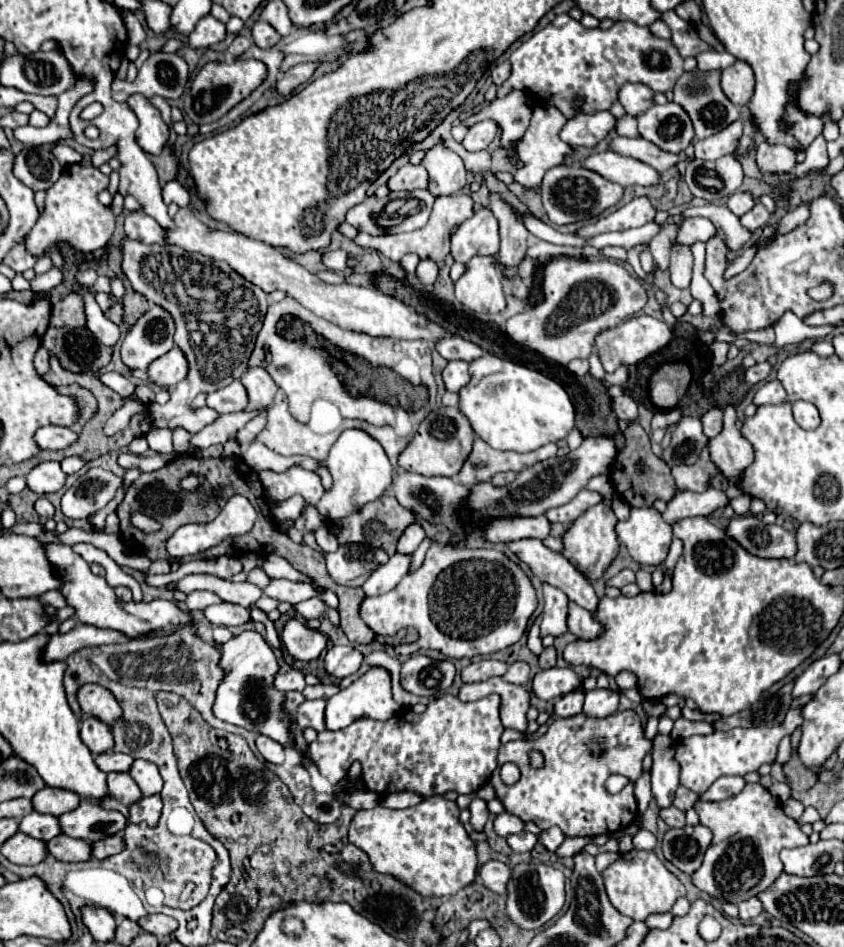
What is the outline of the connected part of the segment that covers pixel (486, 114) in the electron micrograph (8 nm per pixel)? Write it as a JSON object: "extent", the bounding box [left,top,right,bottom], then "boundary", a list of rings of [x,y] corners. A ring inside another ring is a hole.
{"extent":[453,90,531,152],"boundary":[[[515,90],[515,92],[509,92],[505,98],[495,98],[489,106],[481,108],[479,112],[467,118],[457,118],[453,126],[469,128],[485,118],[493,118],[501,124],[501,146],[509,152],[515,152],[515,144],[523,138],[529,126],[531,108],[525,102],[525,94]]]}

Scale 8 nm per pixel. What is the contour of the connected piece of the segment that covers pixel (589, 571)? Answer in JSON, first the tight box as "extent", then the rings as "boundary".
{"extent":[563,502,619,578],"boundary":[[[599,502],[597,506],[589,508],[565,532],[565,536],[563,536],[563,544],[565,544],[563,556],[571,558],[575,568],[581,570],[587,578],[599,578],[605,572],[605,568],[611,564],[611,560],[617,556],[617,550],[619,550],[619,542],[617,542],[617,534],[615,534],[615,524],[617,524],[617,518],[615,518],[613,510],[609,508],[609,504]]]}

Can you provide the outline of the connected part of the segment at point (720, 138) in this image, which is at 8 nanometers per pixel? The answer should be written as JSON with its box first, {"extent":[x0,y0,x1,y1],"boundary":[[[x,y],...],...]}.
{"extent":[695,120,743,160],"boundary":[[[739,120],[731,126],[727,126],[723,132],[717,132],[715,136],[709,136],[705,140],[697,140],[695,142],[695,158],[717,160],[725,154],[733,154],[741,134],[743,134],[743,122]]]}

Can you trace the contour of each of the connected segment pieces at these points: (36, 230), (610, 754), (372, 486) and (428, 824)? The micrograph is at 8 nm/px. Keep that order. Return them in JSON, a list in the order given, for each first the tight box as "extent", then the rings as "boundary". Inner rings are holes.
[{"extent":[25,164,115,256],"boundary":[[[85,164],[67,166],[63,170],[63,176],[55,182],[55,186],[47,190],[45,212],[39,216],[37,224],[31,228],[25,242],[27,254],[37,256],[57,242],[67,242],[79,252],[95,252],[103,248],[115,230],[113,212],[107,206],[99,204],[97,200],[97,194],[105,190],[107,184],[109,184],[109,176],[101,174],[97,168],[87,168]]]},{"extent":[491,710,651,836],"boundary":[[[633,710],[615,712],[607,718],[589,718],[587,714],[571,716],[571,718],[555,718],[549,730],[535,740],[515,740],[507,742],[499,748],[499,766],[491,774],[491,786],[495,788],[497,800],[505,806],[505,810],[513,816],[519,816],[523,822],[535,822],[541,830],[551,826],[559,826],[565,836],[597,836],[597,834],[611,834],[617,830],[627,828],[633,818],[637,816],[637,800],[633,794],[633,782],[643,772],[643,758],[651,750],[651,740],[643,736],[643,726],[639,716]],[[539,750],[545,756],[545,768],[535,770],[529,766],[529,752]],[[505,762],[513,762],[521,770],[521,780],[517,784],[503,784],[499,778],[499,770]],[[611,774],[623,774],[629,778],[629,784],[619,794],[609,794],[605,790],[605,780]]]},{"extent":[317,430,393,520],"boundary":[[[345,430],[333,444],[325,464],[333,476],[333,486],[317,502],[317,510],[329,520],[347,518],[349,514],[363,508],[367,502],[373,502],[383,496],[393,482],[393,468],[385,450],[363,430]]]},{"extent":[349,796,477,896],"boundary":[[[431,796],[421,804],[405,810],[391,810],[377,804],[369,810],[359,810],[349,826],[349,840],[365,850],[373,862],[373,868],[381,874],[391,874],[403,884],[415,888],[421,896],[453,896],[463,886],[469,886],[477,874],[477,852],[475,842],[459,822],[459,808],[455,802],[443,796]]]}]

